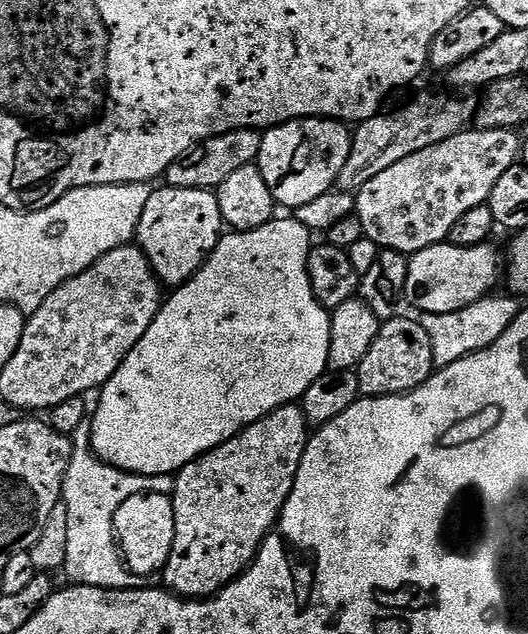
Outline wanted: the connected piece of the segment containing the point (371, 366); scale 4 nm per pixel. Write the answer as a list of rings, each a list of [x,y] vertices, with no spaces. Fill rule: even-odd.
[[[402,314],[382,323],[375,342],[371,342],[371,350],[367,350],[367,358],[355,369],[362,397],[398,396],[415,390],[433,375],[431,338],[427,338],[420,319],[408,320],[407,316]]]

